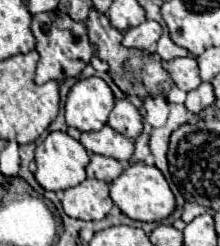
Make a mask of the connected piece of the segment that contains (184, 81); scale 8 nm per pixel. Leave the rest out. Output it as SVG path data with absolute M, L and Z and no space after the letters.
M194 57L174 59L174 61L166 63L166 71L170 73L174 83L182 91L192 91L192 89L196 89L202 83L202 79L198 75L198 63L196 63Z

